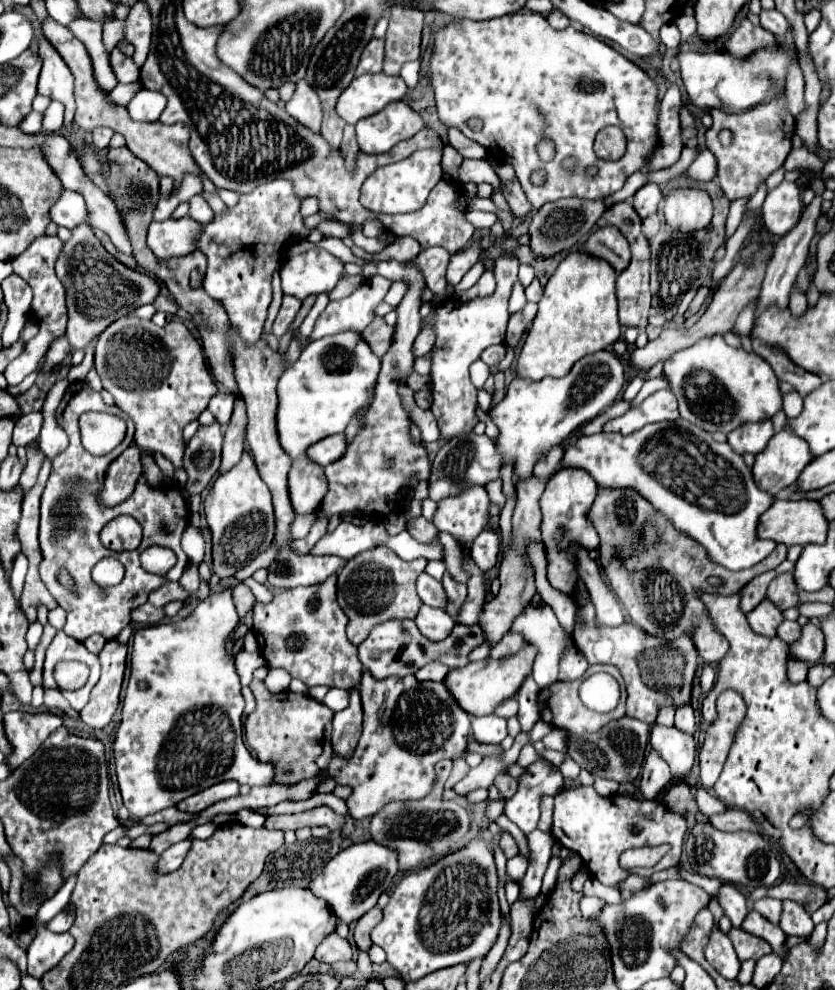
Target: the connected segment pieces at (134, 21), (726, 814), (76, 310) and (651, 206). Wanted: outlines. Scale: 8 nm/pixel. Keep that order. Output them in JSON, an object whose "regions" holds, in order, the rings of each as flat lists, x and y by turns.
{"regions":[[[143,1,135,3,135,7,129,11,129,15,125,19,123,39,133,43,133,47,135,47,133,61,137,67,141,67,147,59,149,43,151,43,151,15]],[[727,809,723,813,711,815,709,823,717,827,719,831,739,831,739,829,749,829,749,831,759,831,759,827,751,821,751,817,739,809]],[[79,225,73,229,73,237,65,243,55,269,67,291,69,325,65,337,75,349,85,349,85,345,95,341,113,321,133,315,137,307,153,303,159,295,159,281,151,275,125,267,111,253,107,253,89,225]],[[647,183,647,185,643,185,643,187,633,195,633,207,635,207,635,211,639,213,639,217,645,219,647,215,651,215,651,213,657,211,657,205,659,205,661,197,663,197,663,195,661,195,659,187,657,187,655,183]]]}

